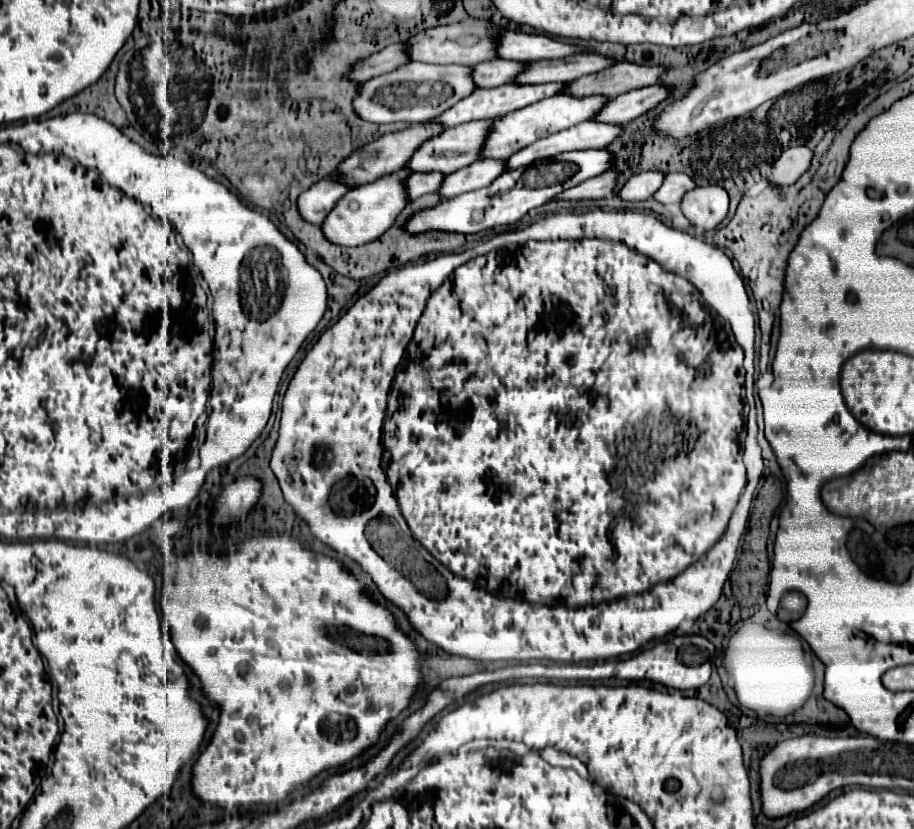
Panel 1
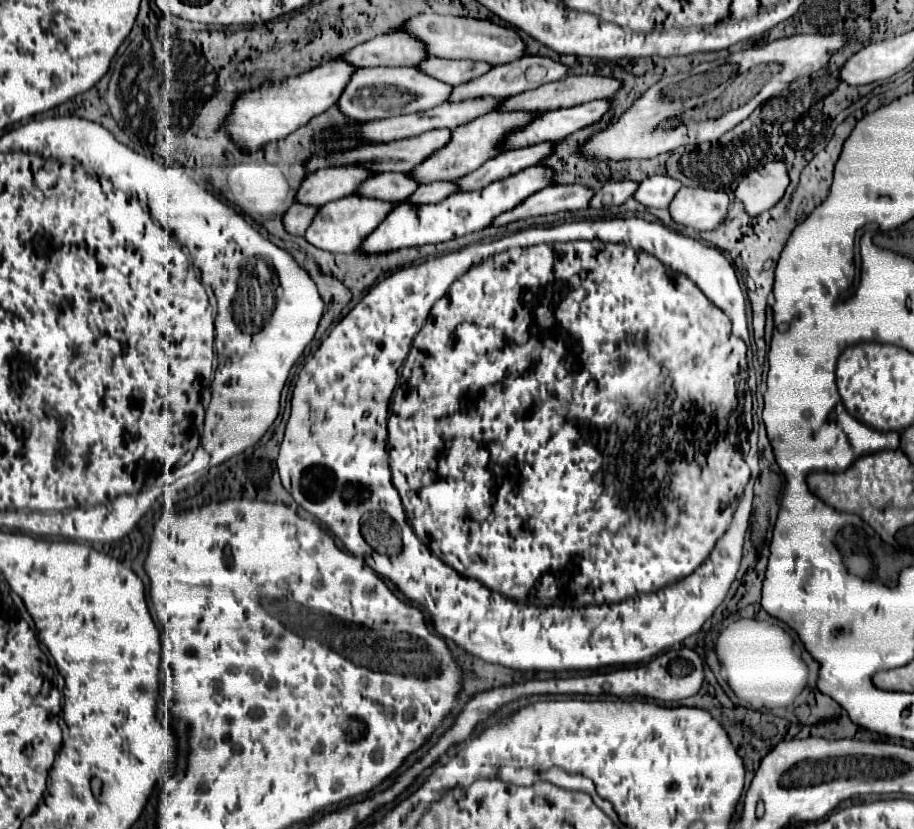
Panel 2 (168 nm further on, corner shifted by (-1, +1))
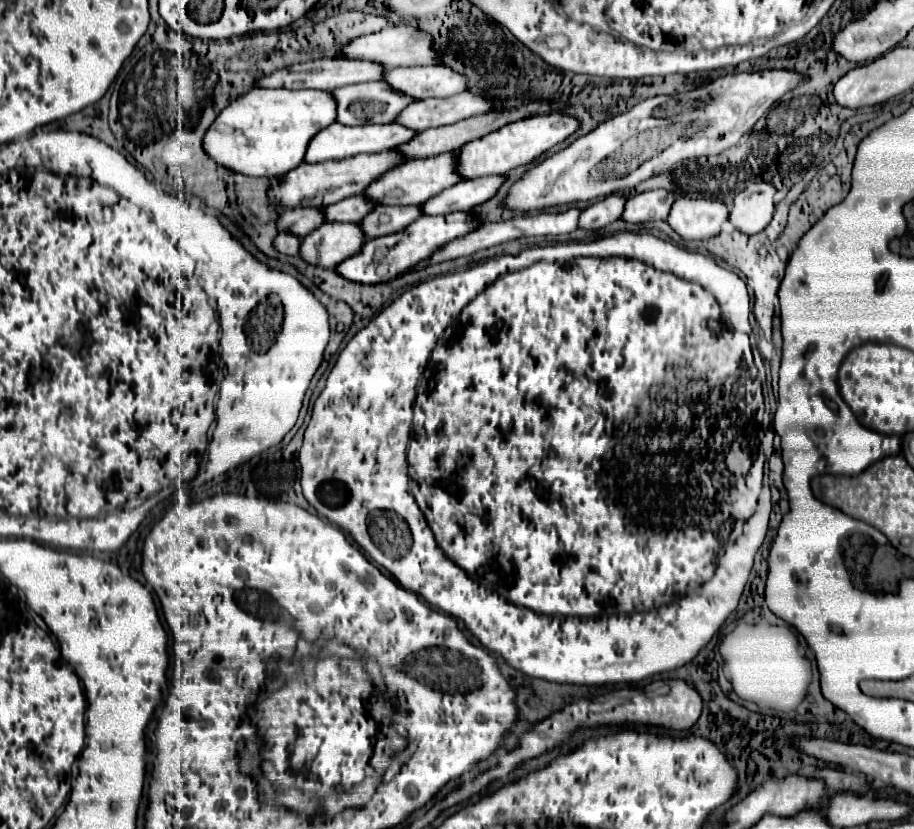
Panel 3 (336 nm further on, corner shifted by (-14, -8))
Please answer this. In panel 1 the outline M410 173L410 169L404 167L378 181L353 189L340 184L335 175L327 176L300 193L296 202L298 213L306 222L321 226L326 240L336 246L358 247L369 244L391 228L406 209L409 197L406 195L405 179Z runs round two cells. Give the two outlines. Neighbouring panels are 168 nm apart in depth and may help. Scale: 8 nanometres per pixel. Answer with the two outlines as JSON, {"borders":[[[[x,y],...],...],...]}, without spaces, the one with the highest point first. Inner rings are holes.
{"borders":[[[[404,167],[398,172],[383,176],[378,181],[348,189],[321,224],[321,232],[325,233],[326,240],[336,246],[358,247],[382,236],[388,228],[392,227],[409,203],[405,179],[410,176],[410,173],[410,169]]],[[[335,175],[327,176],[300,193],[296,202],[298,213],[306,222],[321,226],[326,215],[346,191],[348,191],[347,186],[340,184]]]]}

